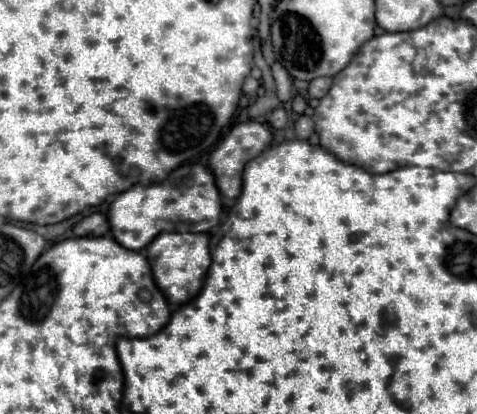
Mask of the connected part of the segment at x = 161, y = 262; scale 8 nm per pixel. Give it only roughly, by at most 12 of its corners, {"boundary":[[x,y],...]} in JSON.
{"boundary":[[159,234],[145,250],[167,302],[195,298],[211,264],[207,234]]}

